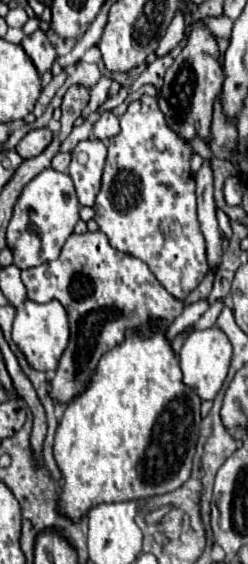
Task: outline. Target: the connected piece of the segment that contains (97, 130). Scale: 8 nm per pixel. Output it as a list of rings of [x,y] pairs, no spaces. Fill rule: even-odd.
[[[103,113],[99,117],[99,121],[93,125],[93,135],[97,139],[101,139],[103,143],[107,143],[111,137],[115,137],[119,133],[119,119],[113,113]]]

